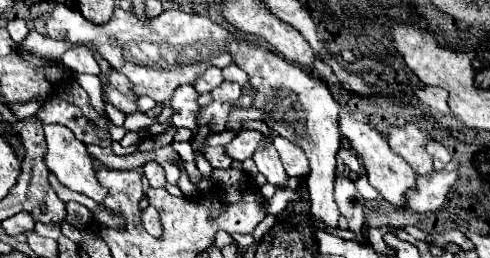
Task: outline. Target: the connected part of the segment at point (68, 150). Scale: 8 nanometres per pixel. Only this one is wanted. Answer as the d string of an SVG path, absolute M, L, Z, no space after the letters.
M43 125L44 135L46 135L46 143L48 143L48 153L46 153L46 165L48 169L60 179L62 185L66 185L68 189L82 193L86 197L90 197L96 203L102 203L108 195L108 189L100 185L100 181L96 179L96 167L94 161L86 149L86 145L82 141L78 141L74 137L74 133L64 127L64 125Z

